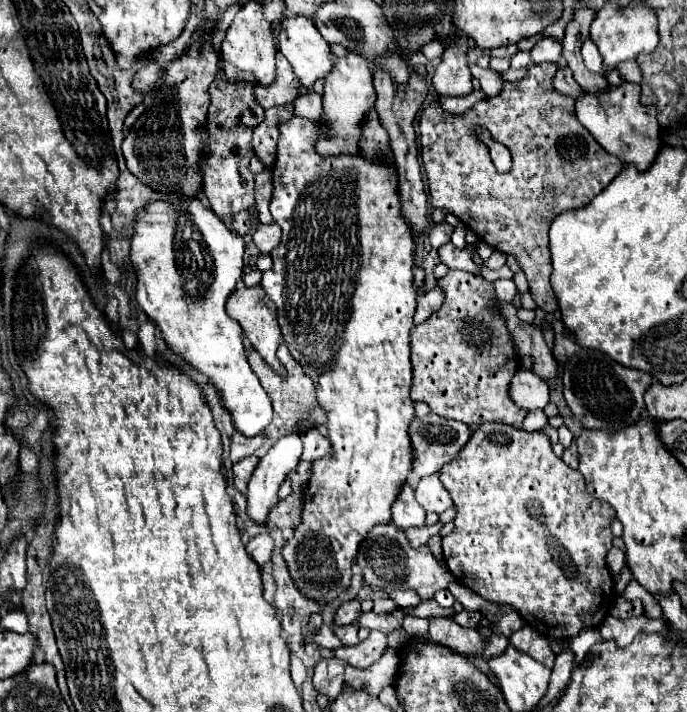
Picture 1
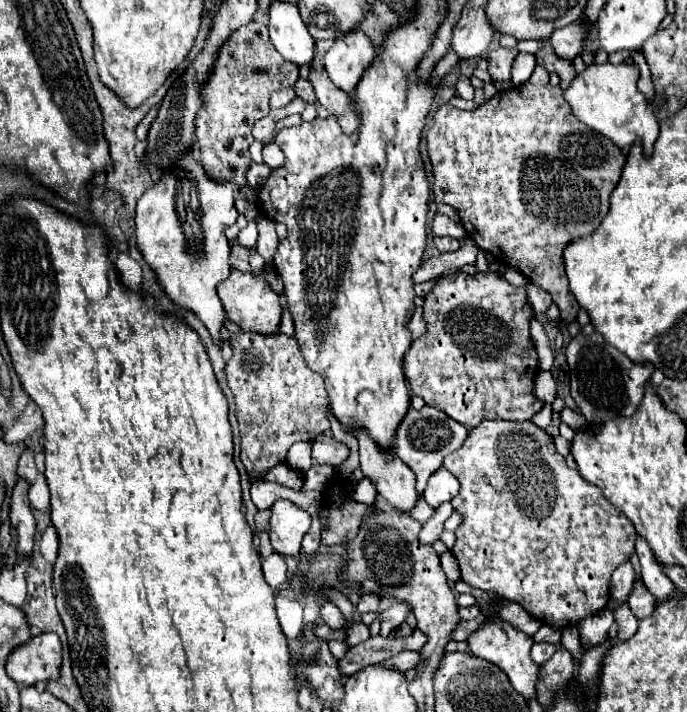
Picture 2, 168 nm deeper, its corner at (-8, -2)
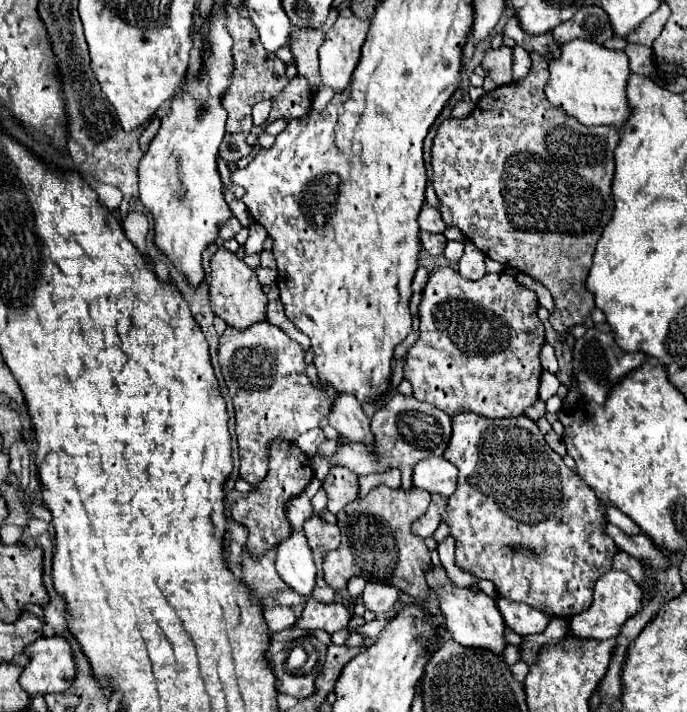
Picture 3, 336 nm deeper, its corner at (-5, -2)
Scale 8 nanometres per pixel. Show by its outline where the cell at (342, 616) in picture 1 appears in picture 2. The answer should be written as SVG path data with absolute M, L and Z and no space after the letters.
M362 594L360 602L356 604L356 610L358 610L360 614L378 612L378 610L380 610L380 598L378 598L378 596L372 596L372 594Z

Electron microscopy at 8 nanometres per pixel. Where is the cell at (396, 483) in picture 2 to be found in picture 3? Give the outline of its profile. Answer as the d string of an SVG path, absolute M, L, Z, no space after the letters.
M335 392L335 404L329 414L329 426L333 426L349 442L373 444L373 434L369 428L369 418L365 416L361 404L353 394Z

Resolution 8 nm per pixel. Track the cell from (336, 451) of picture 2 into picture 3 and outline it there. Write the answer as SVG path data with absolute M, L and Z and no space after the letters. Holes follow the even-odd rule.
M395 392L385 402L385 406L381 406L371 418L371 432L375 436L373 448L369 448L367 444L355 444L355 442L341 446L337 448L331 464L341 464L359 476L365 476L371 472L385 472L397 466L403 474L401 486L411 488L413 464L417 464L417 460L423 460L425 456L441 456L445 452L451 436L451 418L433 404L419 402L415 396L403 396ZM399 416L401 416L401 426L399 426Z

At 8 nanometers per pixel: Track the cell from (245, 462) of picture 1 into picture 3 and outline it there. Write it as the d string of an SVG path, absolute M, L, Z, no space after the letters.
M273 440L273 444L269 444L267 476L253 488L253 492L240 493L235 489L227 491L226 499L234 504L232 517L248 528L245 548L253 558L259 558L267 550L277 548L283 540L291 536L293 528L285 516L285 504L291 498L299 496L311 480L313 480L313 468L311 468L309 456L295 442Z

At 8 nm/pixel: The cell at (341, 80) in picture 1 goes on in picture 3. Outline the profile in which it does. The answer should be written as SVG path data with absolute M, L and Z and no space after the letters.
M357 16L337 18L319 48L319 72L323 84L335 90L345 90L359 62L369 24L369 20L361 20Z

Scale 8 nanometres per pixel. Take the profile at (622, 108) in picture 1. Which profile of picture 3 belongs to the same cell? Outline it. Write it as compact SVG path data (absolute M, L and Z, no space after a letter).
M571 40L567 44L561 44L559 50L561 50L559 58L549 54L549 80L545 84L547 100L553 106L565 110L569 116L575 116L585 126L615 124L621 128L625 124L625 120L629 118L629 104L625 100L625 82L629 76L629 60L627 60L625 52L609 50L603 44L589 42L589 40Z

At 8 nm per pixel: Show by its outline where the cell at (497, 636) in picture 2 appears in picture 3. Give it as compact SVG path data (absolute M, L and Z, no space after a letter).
M423 564L423 568L425 568L425 580L427 580L429 588L439 598L439 608L441 608L441 614L445 616L445 628L449 630L451 638L459 644L465 644L465 646L489 648L491 652L501 654L501 650L507 646L507 642L503 640L505 622L503 622L501 612L497 610L495 598L487 596L483 590L455 586L447 578L447 572L441 564Z

